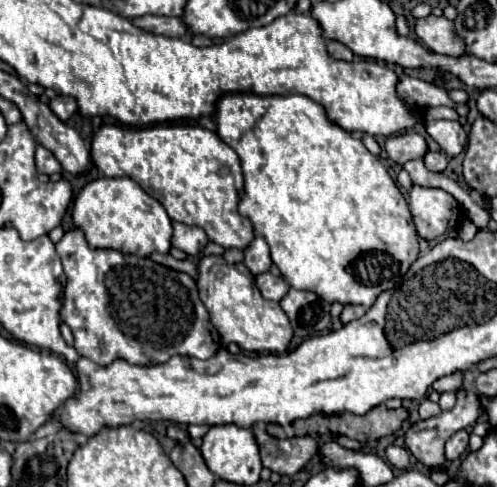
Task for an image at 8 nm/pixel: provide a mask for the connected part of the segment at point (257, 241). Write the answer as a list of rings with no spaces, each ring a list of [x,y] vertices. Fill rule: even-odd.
[[[257,235],[253,239],[253,243],[245,249],[243,261],[253,275],[259,275],[259,273],[265,273],[271,269],[273,263],[271,263],[271,255],[269,255],[269,245],[261,235]]]

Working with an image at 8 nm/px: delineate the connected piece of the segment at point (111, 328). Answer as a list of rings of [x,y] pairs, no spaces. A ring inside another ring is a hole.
[[[81,229],[67,231],[57,243],[57,253],[63,261],[63,271],[67,277],[59,313],[61,319],[71,327],[75,337],[73,345],[81,357],[87,357],[101,367],[113,363],[115,359],[125,359],[127,363],[135,365],[157,365],[169,361],[173,355],[209,359],[221,349],[221,337],[211,325],[209,313],[199,299],[197,283],[187,273],[169,269],[165,265],[157,267],[157,263],[149,257],[141,259],[137,255],[127,255],[113,249],[91,249]]]

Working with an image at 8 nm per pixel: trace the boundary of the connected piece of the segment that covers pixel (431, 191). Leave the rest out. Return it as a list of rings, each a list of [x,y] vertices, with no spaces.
[[[413,185],[409,193],[409,207],[419,237],[435,239],[447,229],[455,229],[463,213],[461,205],[443,189]]]

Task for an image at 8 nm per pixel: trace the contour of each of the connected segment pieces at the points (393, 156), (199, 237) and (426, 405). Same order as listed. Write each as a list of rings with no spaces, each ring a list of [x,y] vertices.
[[[407,131],[403,135],[399,133],[399,135],[393,135],[393,137],[387,137],[383,147],[385,147],[389,159],[399,163],[399,165],[403,165],[411,159],[417,159],[417,157],[421,159],[427,153],[425,139],[417,133],[411,133],[411,131]]]
[[[173,221],[173,237],[171,237],[173,247],[185,251],[187,255],[197,255],[203,251],[207,243],[209,239],[201,227],[189,227],[189,225]]]
[[[425,399],[425,401],[419,405],[419,417],[421,417],[421,419],[429,419],[429,417],[435,417],[435,415],[439,415],[439,413],[441,413],[439,405],[433,403],[433,401],[429,401],[429,399]]]

